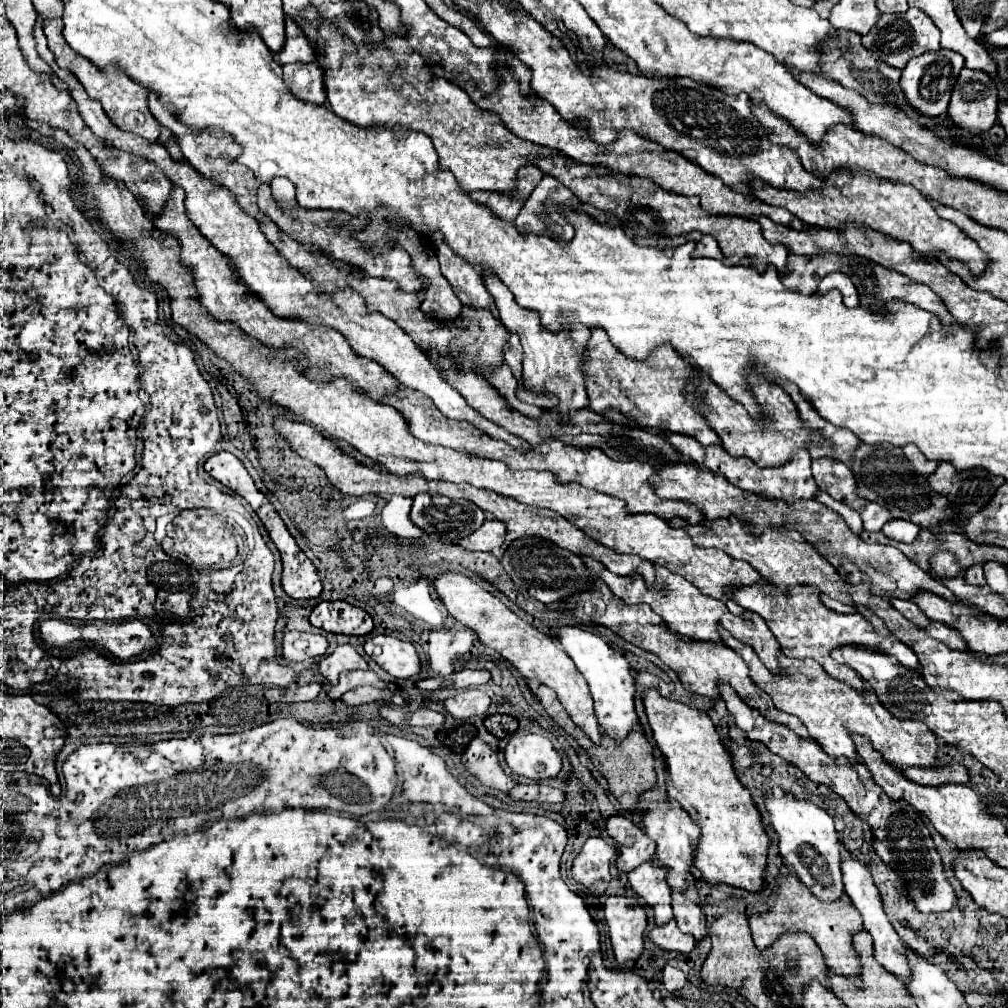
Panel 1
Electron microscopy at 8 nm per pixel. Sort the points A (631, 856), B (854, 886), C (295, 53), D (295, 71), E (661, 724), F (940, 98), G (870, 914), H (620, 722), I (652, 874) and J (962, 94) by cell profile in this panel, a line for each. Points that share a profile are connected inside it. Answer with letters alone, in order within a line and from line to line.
A
B G
C
D
E
F
H
I
J

